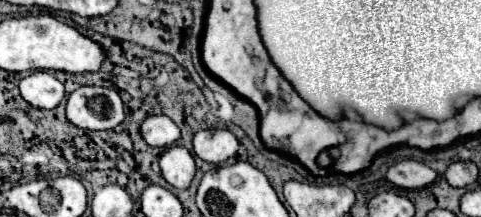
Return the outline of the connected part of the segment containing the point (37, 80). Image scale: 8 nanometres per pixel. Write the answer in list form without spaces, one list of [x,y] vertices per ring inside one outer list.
[[[33,72],[19,80],[21,96],[35,108],[55,108],[63,96],[63,84],[49,72]]]

